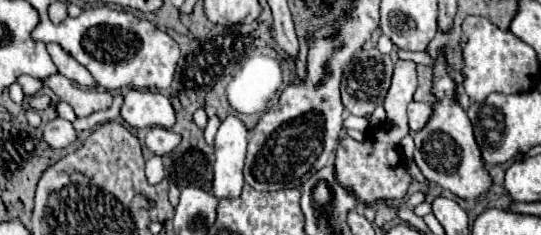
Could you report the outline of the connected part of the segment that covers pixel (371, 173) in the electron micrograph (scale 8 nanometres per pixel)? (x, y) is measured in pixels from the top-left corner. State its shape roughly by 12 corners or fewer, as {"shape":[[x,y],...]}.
{"shape":[[394,64],[386,126],[344,134],[334,172],[364,206],[400,200],[412,178],[398,144],[416,64]]}

